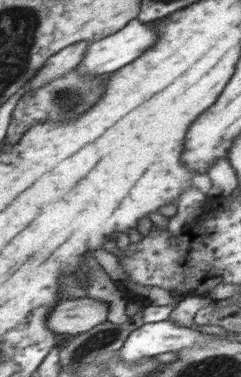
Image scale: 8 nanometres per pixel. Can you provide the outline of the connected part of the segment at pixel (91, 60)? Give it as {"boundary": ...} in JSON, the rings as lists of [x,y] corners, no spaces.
{"boundary":[[[137,18],[128,21],[117,33],[91,42],[75,68],[86,75],[117,72],[158,43],[157,29],[157,26],[140,22]]]}

